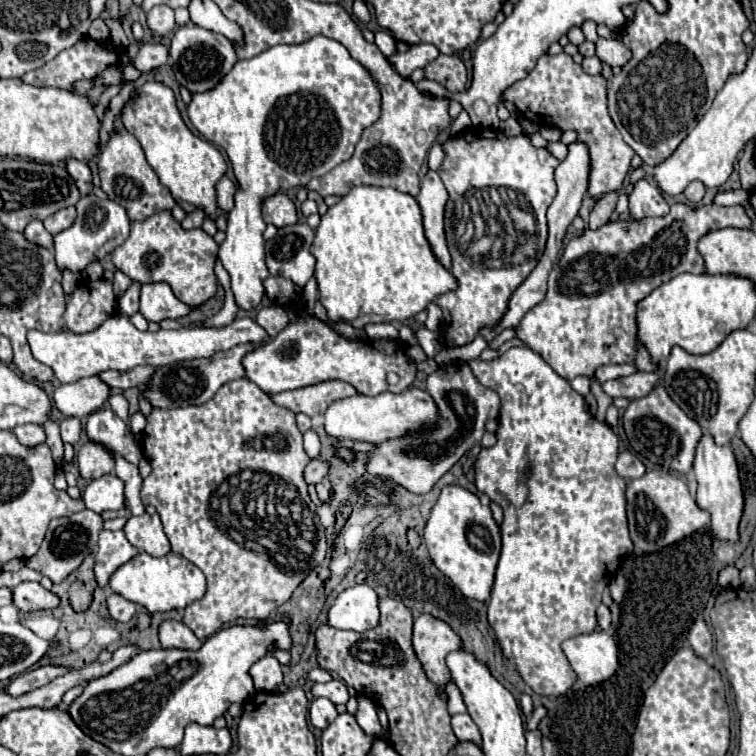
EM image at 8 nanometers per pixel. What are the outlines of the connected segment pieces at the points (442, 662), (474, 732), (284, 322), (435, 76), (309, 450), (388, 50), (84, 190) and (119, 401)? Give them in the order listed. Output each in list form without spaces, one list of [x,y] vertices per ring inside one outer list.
[[[420,614],[414,620],[412,646],[428,680],[438,692],[444,692],[446,684],[452,682],[450,670],[446,668],[446,656],[452,650],[462,650],[462,638],[444,620]]]
[[[456,714],[452,716],[452,730],[456,734],[456,738],[460,742],[474,742],[474,744],[482,744],[478,726],[474,724],[474,720],[468,714]]]
[[[266,306],[258,312],[258,318],[256,322],[270,334],[270,336],[276,336],[280,330],[284,330],[290,322],[288,314],[284,308],[280,306]]]
[[[440,54],[434,62],[424,66],[424,78],[440,82],[450,92],[462,92],[466,88],[468,72],[466,72],[464,62],[458,56]]]
[[[308,430],[304,434],[304,450],[310,458],[318,458],[320,456],[320,440],[318,440],[318,434],[314,430]]]
[[[378,30],[376,34],[374,34],[374,42],[376,42],[376,46],[380,48],[380,52],[388,58],[388,56],[392,56],[394,52],[396,52],[396,46],[394,46],[394,38],[386,32],[386,30]]]
[[[68,158],[66,160],[66,170],[72,176],[72,180],[76,182],[80,194],[82,196],[90,194],[90,190],[92,190],[92,172],[90,172],[88,164],[80,162],[80,160],[74,160],[74,158]]]
[[[110,394],[108,402],[110,402],[110,408],[128,424],[128,402],[126,402],[126,398],[120,394]]]

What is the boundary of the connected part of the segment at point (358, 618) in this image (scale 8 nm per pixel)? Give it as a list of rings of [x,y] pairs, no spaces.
[[[368,584],[342,590],[328,610],[328,624],[338,630],[366,632],[378,626],[378,594]]]

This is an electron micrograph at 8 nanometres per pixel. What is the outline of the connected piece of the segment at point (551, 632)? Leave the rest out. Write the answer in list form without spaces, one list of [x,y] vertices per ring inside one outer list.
[[[510,348],[508,352],[504,352],[500,358],[484,362],[480,358],[470,360],[468,366],[472,368],[476,380],[482,386],[492,388],[494,392],[498,392],[500,396],[500,416],[498,416],[498,442],[486,450],[480,450],[478,460],[476,460],[476,488],[484,494],[488,494],[488,498],[492,502],[496,502],[498,506],[502,506],[504,510],[504,522],[502,522],[502,550],[500,550],[500,560],[498,560],[498,568],[496,568],[496,580],[494,580],[494,588],[488,600],[488,622],[494,628],[498,642],[504,650],[504,654],[516,664],[522,680],[540,696],[546,694],[564,694],[566,690],[572,688],[572,684],[576,682],[576,672],[570,668],[566,654],[562,652],[562,642],[580,634],[588,634],[588,632],[596,632],[598,624],[596,624],[596,608],[602,602],[602,590],[610,584],[610,580],[616,576],[616,570],[620,566],[620,560],[624,556],[628,556],[634,550],[634,544],[628,536],[628,520],[626,520],[626,480],[622,476],[616,474],[614,464],[618,458],[618,436],[612,432],[612,428],[606,422],[594,420],[594,416],[590,412],[586,412],[586,402],[584,398],[574,392],[570,388],[570,384],[560,378],[546,362],[544,358],[530,350],[530,348]]]

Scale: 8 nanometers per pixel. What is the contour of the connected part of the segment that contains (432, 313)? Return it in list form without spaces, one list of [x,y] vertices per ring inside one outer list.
[[[430,304],[428,308],[428,320],[424,322],[424,326],[432,332],[436,332],[440,328],[440,322],[442,322],[442,310],[436,306],[436,304]]]

